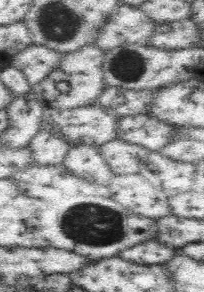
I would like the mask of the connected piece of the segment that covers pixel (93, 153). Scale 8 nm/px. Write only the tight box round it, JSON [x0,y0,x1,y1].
[63,145,115,179]

